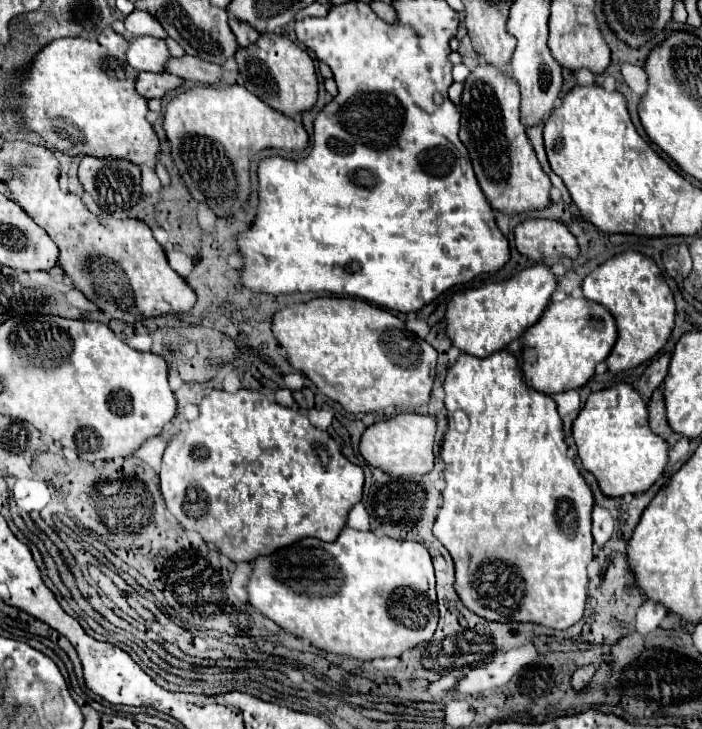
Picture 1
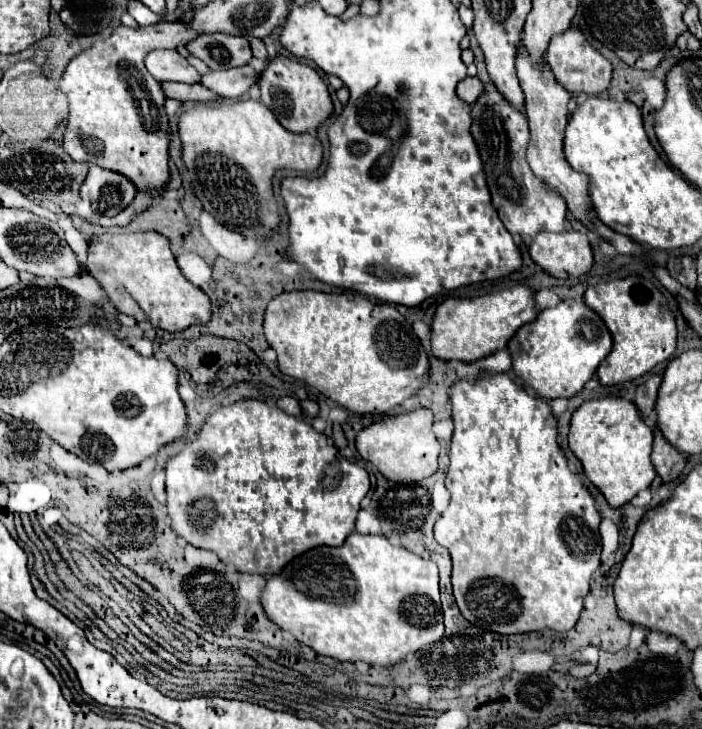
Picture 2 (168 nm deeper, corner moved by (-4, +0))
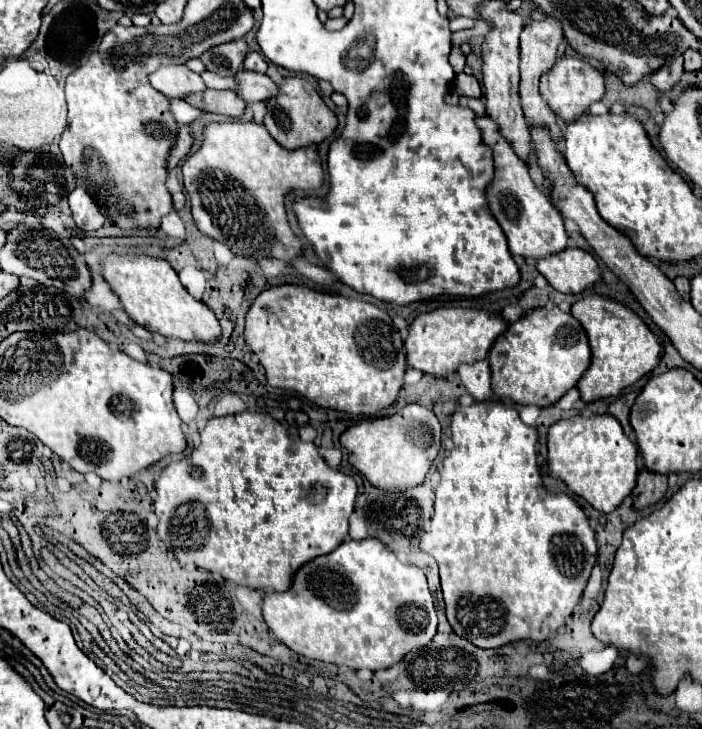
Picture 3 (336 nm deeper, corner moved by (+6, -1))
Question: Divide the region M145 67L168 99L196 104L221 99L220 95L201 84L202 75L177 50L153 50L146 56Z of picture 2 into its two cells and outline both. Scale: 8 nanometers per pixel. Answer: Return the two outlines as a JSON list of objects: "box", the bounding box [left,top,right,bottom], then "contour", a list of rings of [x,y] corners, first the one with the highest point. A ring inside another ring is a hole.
[{"box":[145,50,202,84],"contour":[[[153,50],[146,56],[145,67],[159,84],[165,82],[201,83],[202,75],[177,50]]]},{"box":[160,82,221,103],"contour":[[[165,82],[160,84],[160,90],[168,99],[173,98],[179,102],[213,103],[221,99],[221,96],[209,90],[201,83],[184,84],[178,82]]]}]

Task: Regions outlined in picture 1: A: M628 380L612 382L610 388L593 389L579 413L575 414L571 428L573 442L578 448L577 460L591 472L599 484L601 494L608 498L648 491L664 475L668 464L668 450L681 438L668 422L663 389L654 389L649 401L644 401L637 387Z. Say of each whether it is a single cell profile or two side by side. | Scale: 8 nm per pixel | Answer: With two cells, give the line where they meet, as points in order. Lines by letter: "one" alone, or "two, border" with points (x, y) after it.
A: two, border (647, 401), (648, 425), (670, 447)

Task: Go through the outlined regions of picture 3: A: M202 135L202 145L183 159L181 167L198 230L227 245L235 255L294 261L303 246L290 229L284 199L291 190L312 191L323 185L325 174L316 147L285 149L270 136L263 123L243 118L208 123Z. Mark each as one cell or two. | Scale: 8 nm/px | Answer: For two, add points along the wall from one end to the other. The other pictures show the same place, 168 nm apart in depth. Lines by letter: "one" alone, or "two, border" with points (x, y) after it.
A: one

